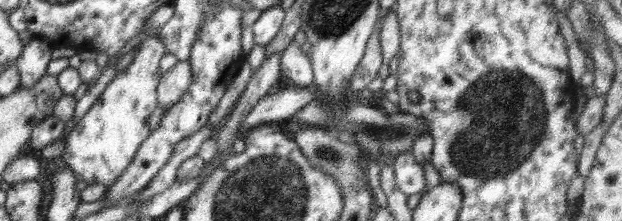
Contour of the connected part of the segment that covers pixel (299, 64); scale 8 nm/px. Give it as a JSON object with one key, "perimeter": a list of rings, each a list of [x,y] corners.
{"perimeter":[[[292,41],[281,52],[281,74],[287,76],[295,87],[307,87],[313,82],[313,69],[310,58],[301,47]]]}

